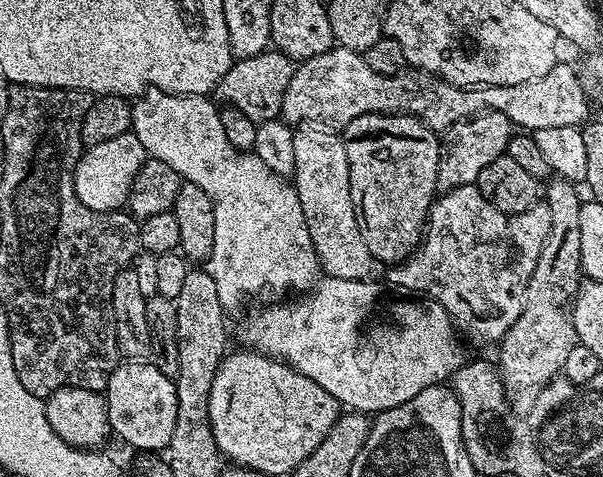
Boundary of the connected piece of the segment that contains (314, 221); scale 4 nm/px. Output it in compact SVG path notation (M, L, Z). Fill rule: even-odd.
M316 119L293 127L295 165L292 178L303 205L303 217L317 250L317 262L325 275L348 279L369 279L375 260L363 241L361 221L351 201L349 166L344 138L330 124Z

